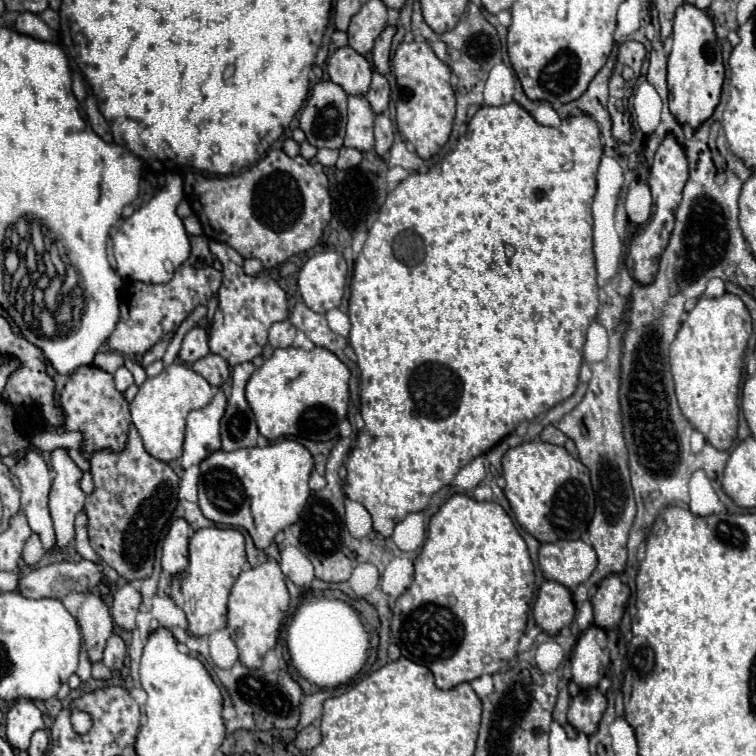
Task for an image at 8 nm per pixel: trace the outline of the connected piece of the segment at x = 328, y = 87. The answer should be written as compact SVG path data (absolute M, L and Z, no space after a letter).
M318 82L300 116L300 128L306 132L306 140L316 148L342 148L346 132L346 98L342 86Z

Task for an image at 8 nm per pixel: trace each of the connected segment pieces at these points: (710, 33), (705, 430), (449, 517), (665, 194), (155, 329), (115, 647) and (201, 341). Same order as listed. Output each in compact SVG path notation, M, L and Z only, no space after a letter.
M684 4L676 10L674 18L674 46L668 56L668 92L670 92L670 112L682 126L692 126L698 130L716 110L720 102L722 82L724 82L724 62L722 44L714 34L714 24L708 10L698 10Z
M726 292L720 298L700 298L670 346L670 366L680 410L718 450L728 450L736 436L742 360L750 334L752 318L748 308L736 294Z
M454 494L452 498L448 498L440 510L432 516L430 524L428 524L428 538L420 550L420 554L414 560L414 582L410 584L410 588L396 600L394 610L392 610L392 640L394 644L400 648L402 656L422 664L426 668L432 670L434 678L436 678L436 686L442 690L450 690L462 682L472 682L474 678L480 678L482 674L496 674L502 666L506 666L516 654L518 654L518 642L526 630L526 620L528 620L528 610L534 598L534 568L532 568L532 560L528 554L528 546L522 540L522 536L518 534L514 522L510 520L510 516L504 512L504 508L496 502L478 502L466 494Z
M668 134L656 152L654 164L650 168L650 178L648 178L650 190L654 194L654 212L648 224L634 234L630 242L630 250L628 250L626 268L628 268L628 274L638 284L650 284L652 276L656 276L656 268L660 264L660 252L664 252L664 248L668 246L668 236L672 234L672 224L674 224L674 214L676 214L674 210L680 204L680 196L682 196L682 188L686 180L688 180L688 162L686 162L684 150L674 140L674 136Z
M188 262L176 268L174 278L166 284L130 282L122 290L120 320L116 324L116 330L108 338L108 346L114 352L126 354L126 356L146 354L156 344L156 340L160 340L168 332L174 332L186 320L186 316L196 308L196 304L206 304L208 298L218 292L220 282L222 282L222 274L216 268L212 266L192 268Z
M112 634L108 638L108 644L104 648L104 658L102 662L110 668L110 670L118 670L124 666L124 658L126 658L126 644L118 634Z
M194 326L186 336L184 336L184 342L182 342L182 348L180 348L180 360L186 362L186 364L194 364L196 360L208 356L210 350L208 350L208 332L202 328L202 326Z

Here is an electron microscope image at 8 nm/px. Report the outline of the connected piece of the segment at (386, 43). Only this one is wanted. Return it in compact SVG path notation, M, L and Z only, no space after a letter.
M388 24L388 26L384 28L384 32L378 36L376 44L374 44L372 62L374 62L374 68L376 68L380 74L386 74L388 68L390 68L390 44L392 44L394 34L396 34L396 26Z

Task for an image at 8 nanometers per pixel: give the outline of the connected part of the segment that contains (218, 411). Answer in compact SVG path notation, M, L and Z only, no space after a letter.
M218 390L214 400L200 408L192 410L186 418L186 438L182 448L182 468L200 464L208 454L220 450L220 418L224 416L226 396Z

